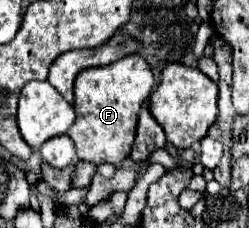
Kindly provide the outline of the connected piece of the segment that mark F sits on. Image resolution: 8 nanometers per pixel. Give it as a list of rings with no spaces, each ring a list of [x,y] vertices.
[[[128,55],[116,63],[104,67],[90,67],[78,73],[74,81],[74,109],[76,121],[68,129],[68,137],[76,145],[80,161],[94,165],[110,163],[120,165],[130,157],[136,137],[136,123],[142,101],[154,89],[154,75],[150,65],[140,55]]]

